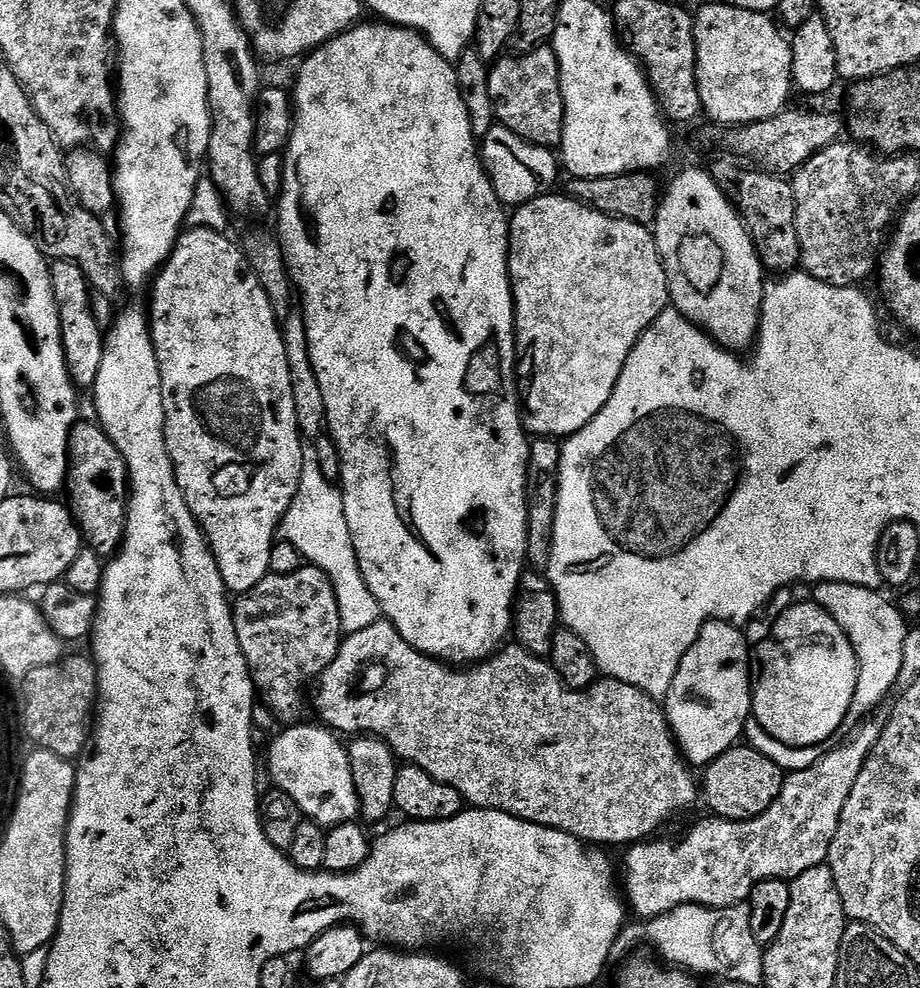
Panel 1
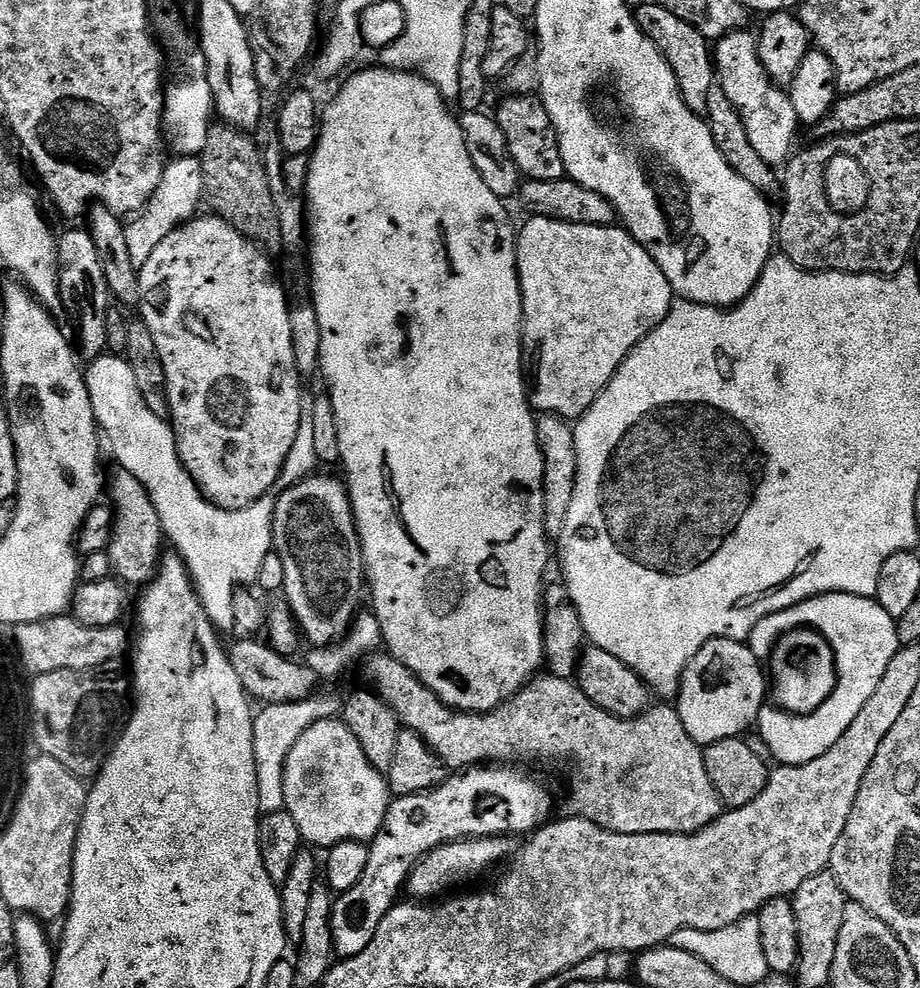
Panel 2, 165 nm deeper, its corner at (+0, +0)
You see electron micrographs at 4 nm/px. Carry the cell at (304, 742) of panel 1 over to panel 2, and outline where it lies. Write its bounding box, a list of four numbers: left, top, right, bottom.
[284,718,390,850]

